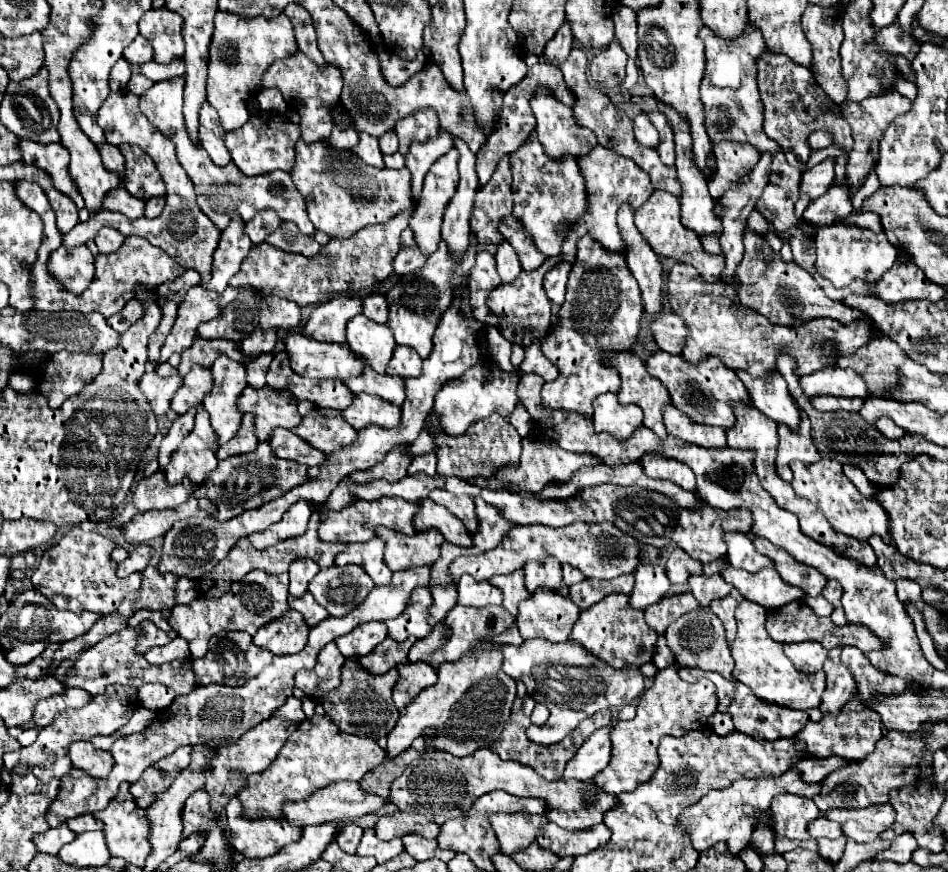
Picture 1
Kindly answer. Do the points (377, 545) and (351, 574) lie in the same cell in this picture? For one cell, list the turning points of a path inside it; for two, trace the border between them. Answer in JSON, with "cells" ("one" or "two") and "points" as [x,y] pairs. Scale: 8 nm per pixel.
{"cells":"two","points":[[334,564],[339,567],[350,564],[362,567],[376,586]]}

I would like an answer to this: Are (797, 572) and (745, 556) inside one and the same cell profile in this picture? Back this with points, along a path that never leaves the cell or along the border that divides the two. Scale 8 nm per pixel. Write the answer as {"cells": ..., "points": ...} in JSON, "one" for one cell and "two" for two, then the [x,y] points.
{"cells":"two","points":[[753,537],[752,540],[754,550],[757,550],[758,554],[763,554],[766,558],[769,558],[770,562],[774,563],[774,567]]}

